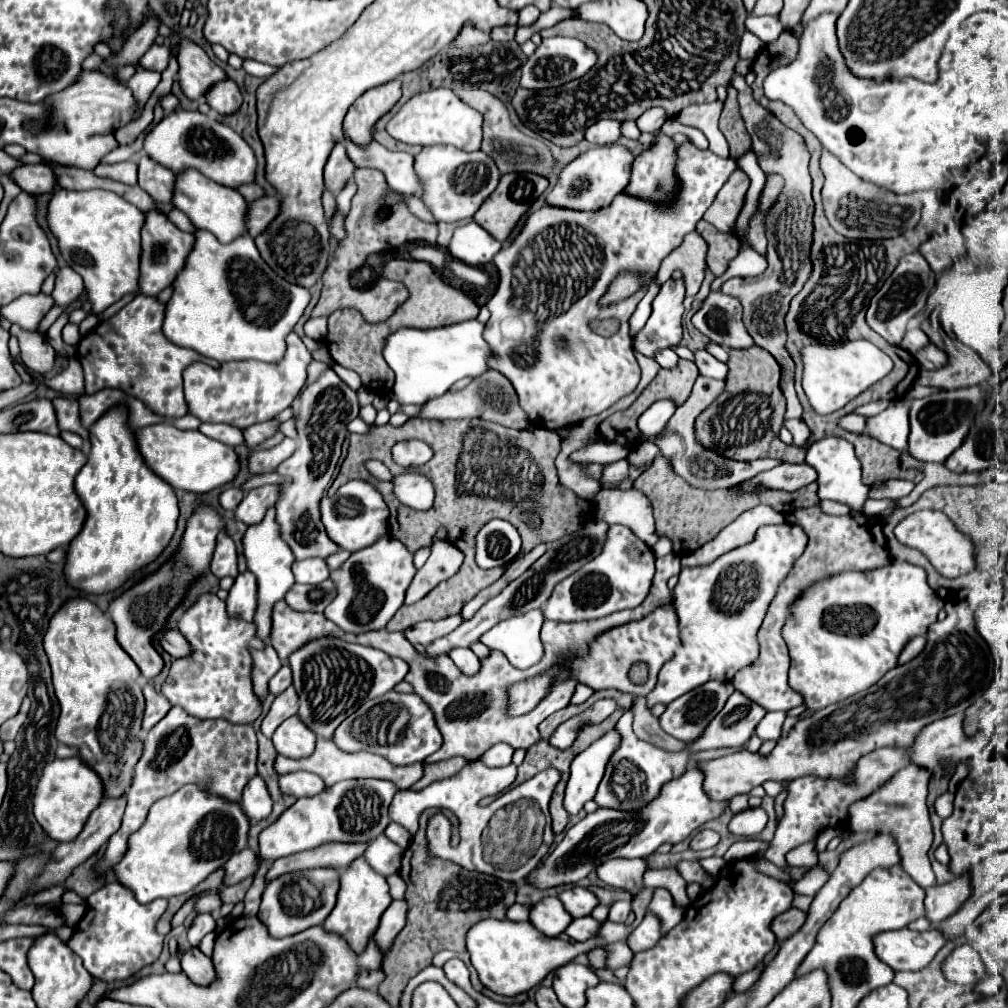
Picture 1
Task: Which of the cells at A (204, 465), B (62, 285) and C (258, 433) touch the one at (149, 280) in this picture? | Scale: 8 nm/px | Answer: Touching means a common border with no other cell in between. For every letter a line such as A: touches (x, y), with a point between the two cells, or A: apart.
A: apart
B: apart
C: apart

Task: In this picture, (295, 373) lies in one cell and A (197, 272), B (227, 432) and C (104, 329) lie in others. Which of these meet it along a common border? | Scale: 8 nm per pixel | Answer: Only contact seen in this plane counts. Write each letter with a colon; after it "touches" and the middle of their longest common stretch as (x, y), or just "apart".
A: touches (264, 361)
B: touches (224, 423)
C: touches (183, 379)

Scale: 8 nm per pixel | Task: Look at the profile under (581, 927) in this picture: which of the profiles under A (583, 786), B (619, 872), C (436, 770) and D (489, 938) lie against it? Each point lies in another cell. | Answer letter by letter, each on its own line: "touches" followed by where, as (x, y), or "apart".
A: apart
B: apart
C: apart
D: touches (592, 938)

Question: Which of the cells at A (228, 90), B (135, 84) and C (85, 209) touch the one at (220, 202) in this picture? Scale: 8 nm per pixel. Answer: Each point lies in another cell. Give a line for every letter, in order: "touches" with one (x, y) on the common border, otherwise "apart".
A: apart
B: apart
C: apart

